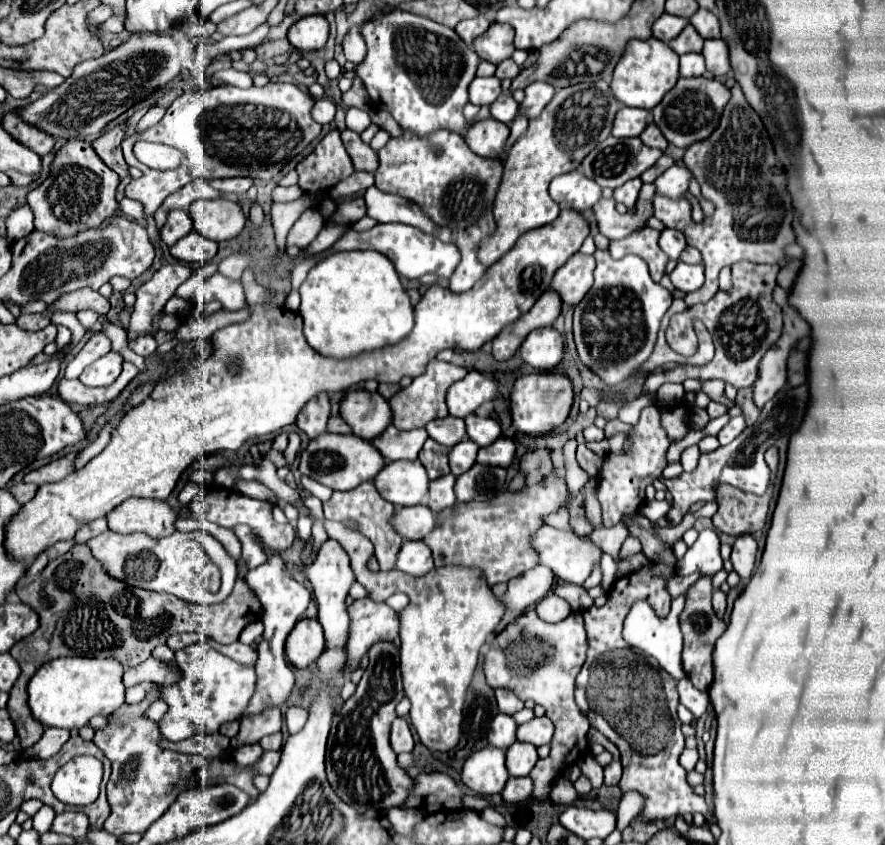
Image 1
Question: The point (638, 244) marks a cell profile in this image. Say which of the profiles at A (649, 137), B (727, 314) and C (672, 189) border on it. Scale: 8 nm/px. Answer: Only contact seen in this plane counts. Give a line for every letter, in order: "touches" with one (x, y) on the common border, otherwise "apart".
A: apart
B: apart
C: apart

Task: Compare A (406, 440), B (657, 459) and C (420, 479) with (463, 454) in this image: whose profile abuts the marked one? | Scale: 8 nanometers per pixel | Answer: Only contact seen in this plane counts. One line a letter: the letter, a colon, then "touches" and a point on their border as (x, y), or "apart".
A: apart
B: apart
C: apart

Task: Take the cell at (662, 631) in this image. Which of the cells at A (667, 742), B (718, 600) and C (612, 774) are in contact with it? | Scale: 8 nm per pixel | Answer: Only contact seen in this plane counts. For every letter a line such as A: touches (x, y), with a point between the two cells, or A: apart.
A: touches (641, 649)
B: apart
C: apart

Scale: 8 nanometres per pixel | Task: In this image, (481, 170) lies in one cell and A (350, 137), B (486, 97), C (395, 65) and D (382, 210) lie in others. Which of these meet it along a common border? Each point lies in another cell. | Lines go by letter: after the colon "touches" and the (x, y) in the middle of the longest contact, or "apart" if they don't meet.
A: touches (378, 161)
B: apart
C: touches (433, 131)
D: touches (417, 206)

